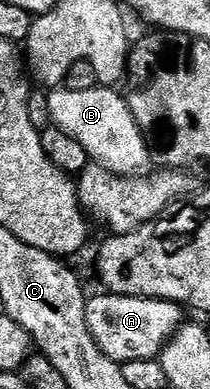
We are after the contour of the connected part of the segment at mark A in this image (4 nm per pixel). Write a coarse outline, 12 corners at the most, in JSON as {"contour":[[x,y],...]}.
{"contour":[[92,295],[89,334],[120,366],[185,323],[168,300]]}

